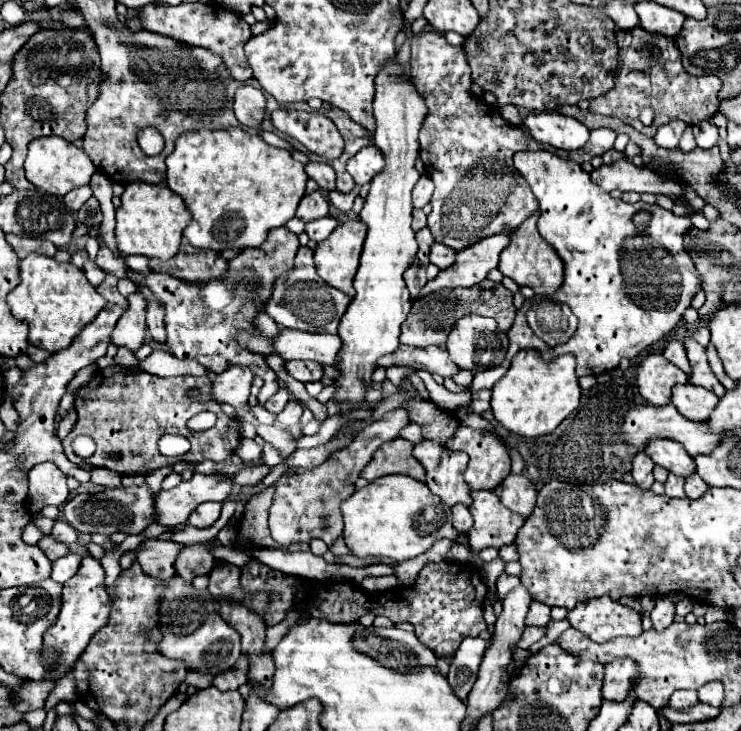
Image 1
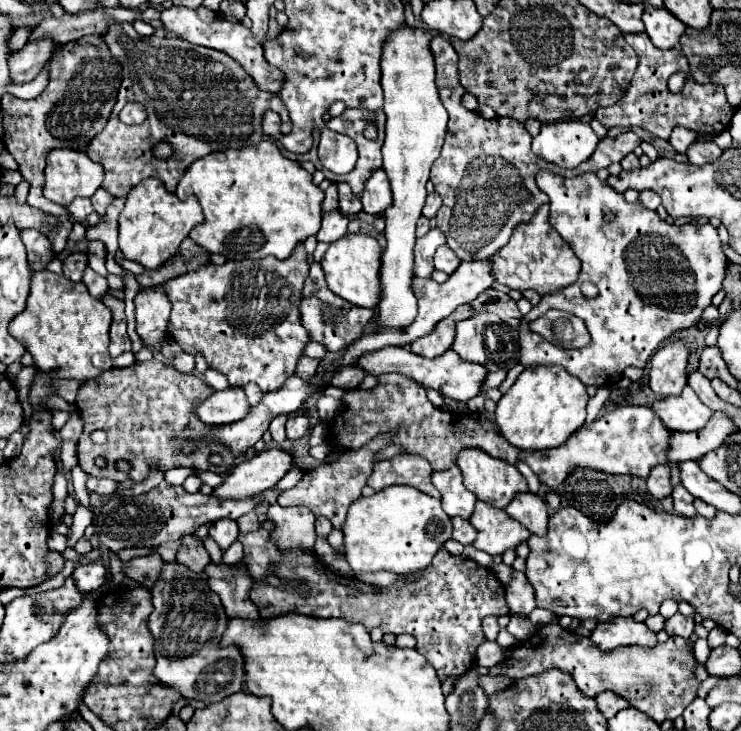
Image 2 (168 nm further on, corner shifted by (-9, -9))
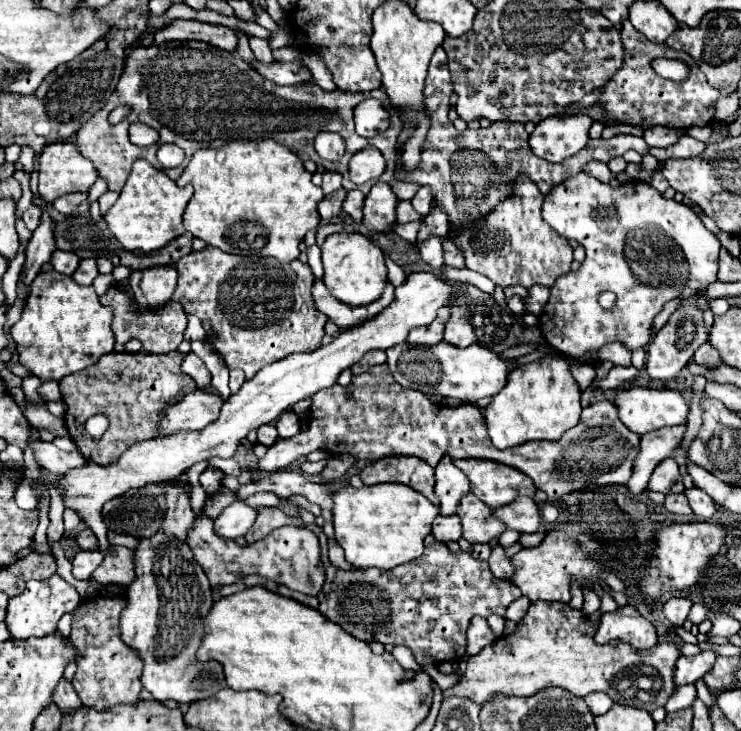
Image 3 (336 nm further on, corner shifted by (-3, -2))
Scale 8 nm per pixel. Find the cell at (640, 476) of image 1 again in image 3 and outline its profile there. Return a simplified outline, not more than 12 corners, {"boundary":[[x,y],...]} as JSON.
{"boundary":[[662,460],[648,482],[648,490],[684,492],[678,464]]}

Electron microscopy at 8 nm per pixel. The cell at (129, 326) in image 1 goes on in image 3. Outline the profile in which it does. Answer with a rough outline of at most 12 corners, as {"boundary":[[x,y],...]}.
{"boundary":[[176,268],[134,270],[130,286],[138,308],[152,312],[172,298]]}

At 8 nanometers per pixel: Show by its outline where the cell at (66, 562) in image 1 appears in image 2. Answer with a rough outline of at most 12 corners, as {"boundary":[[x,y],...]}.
{"boundary":[[100,561],[78,565],[72,577],[80,593],[104,583]]}

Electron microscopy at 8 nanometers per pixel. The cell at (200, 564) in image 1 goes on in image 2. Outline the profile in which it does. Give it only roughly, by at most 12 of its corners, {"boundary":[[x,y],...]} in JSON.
{"boundary":[[184,535],[176,561],[202,573],[210,561],[202,539]]}

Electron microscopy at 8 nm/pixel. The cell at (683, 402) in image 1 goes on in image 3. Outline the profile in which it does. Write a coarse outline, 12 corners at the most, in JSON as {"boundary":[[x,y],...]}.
{"boundary":[[620,390],[620,420],[646,434],[684,424],[688,402],[678,390]]}

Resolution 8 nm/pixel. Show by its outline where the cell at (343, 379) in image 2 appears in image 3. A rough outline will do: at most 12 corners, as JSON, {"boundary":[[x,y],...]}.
{"boundary":[[368,352],[352,374],[362,374],[368,368],[386,362],[386,352]]}

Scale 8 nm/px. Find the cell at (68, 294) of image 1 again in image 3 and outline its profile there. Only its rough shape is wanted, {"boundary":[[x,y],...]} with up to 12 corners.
{"boundary":[[40,272],[10,328],[40,380],[114,350],[94,286]]}

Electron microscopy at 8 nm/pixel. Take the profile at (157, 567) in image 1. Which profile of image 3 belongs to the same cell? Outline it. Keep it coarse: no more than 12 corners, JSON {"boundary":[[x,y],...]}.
{"boundary":[[110,546],[92,578],[128,586],[134,580],[134,552]]}

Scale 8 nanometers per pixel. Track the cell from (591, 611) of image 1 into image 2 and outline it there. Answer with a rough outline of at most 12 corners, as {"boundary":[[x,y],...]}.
{"boundary":[[632,617],[598,623],[590,639],[600,651],[654,647],[656,633]]}

